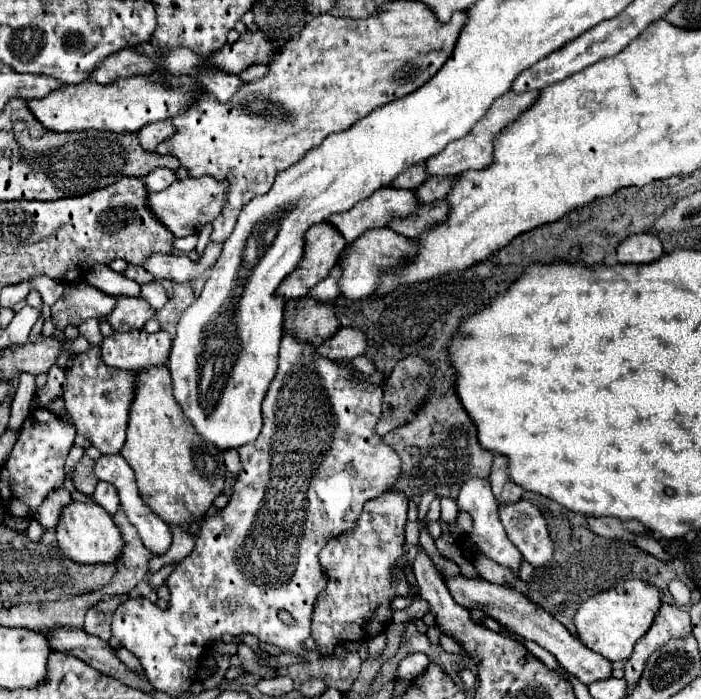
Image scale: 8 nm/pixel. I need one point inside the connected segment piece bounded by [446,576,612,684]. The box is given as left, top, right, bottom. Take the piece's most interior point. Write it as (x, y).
(508, 606)

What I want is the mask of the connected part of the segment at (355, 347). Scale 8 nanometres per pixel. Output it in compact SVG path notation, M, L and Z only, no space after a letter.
M340 328L340 332L318 346L318 352L330 360L356 358L366 352L366 336L362 336L362 330L356 328Z

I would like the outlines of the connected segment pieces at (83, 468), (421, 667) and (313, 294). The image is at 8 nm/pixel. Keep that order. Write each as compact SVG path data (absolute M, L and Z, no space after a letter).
M84 456L76 468L74 468L74 486L78 492L84 492L84 494L92 494L94 488L96 488L96 482L94 480L94 474L92 474L92 460L88 456Z
M414 652L414 654L408 654L404 660L400 660L396 672L394 672L394 682L400 682L400 680L414 680L418 678L434 660L422 652Z
M336 264L328 278L324 278L320 284L316 284L304 298L316 300L316 302L334 302L340 296L340 278L342 278L342 266Z

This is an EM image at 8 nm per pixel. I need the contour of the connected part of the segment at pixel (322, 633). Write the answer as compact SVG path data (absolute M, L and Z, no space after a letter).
M388 490L382 496L370 500L364 506L362 516L358 518L356 526L350 532L344 532L342 536L332 538L320 552L320 562L328 572L328 586L320 592L316 604L314 604L314 614L312 614L312 638L316 640L320 652L324 656L334 652L334 646L346 640L368 640L376 636L378 632L384 630L386 620L390 618L390 600L394 596L408 596L410 586L406 576L400 576L394 580L390 576L390 570L394 564L404 566L406 562L406 552L404 552L404 526L408 520L408 500L402 496L402 492Z

